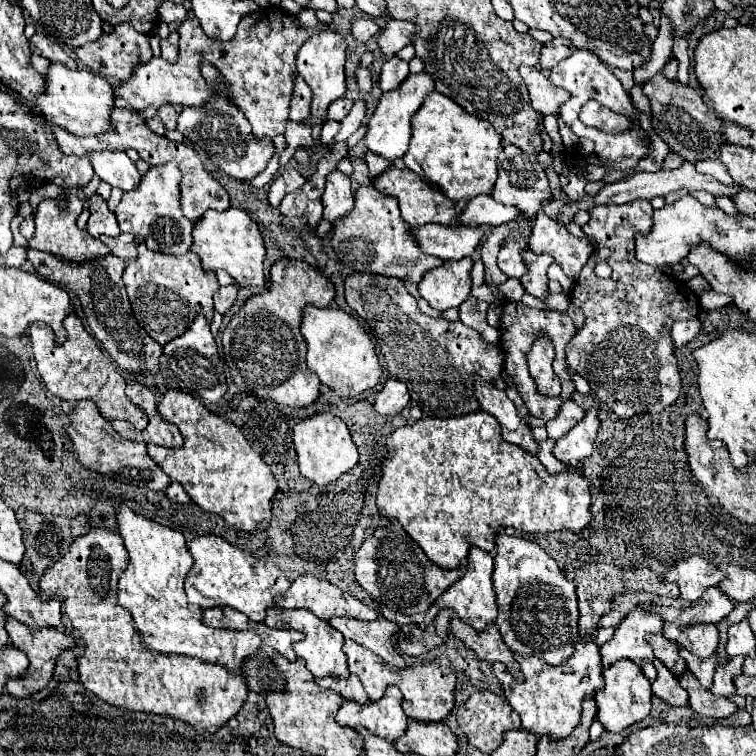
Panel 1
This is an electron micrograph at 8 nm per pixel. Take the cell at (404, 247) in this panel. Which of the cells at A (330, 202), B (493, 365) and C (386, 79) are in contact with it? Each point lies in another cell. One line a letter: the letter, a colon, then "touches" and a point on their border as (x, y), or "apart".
A: touches (349, 212)
B: touches (380, 274)
C: apart

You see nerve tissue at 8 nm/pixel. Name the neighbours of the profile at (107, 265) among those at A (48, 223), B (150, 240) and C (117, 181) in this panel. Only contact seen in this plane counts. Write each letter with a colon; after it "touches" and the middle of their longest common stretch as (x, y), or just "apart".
A: touches (66, 262)
B: apart
C: apart

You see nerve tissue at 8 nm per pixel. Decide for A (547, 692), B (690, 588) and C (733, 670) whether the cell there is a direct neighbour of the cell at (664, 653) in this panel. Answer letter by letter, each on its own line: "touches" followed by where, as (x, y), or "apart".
A: apart
B: apart
C: apart

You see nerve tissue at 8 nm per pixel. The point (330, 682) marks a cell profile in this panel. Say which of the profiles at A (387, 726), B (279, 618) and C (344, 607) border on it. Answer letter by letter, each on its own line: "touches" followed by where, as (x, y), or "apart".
A: touches (355, 702)
B: touches (334, 675)
C: apart

